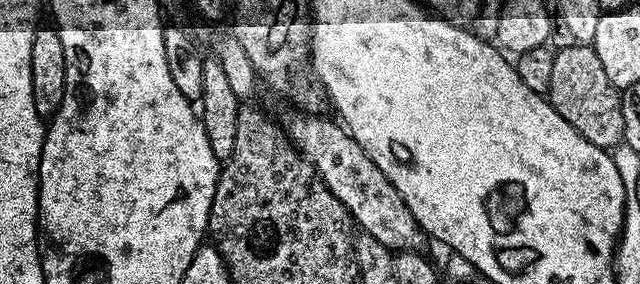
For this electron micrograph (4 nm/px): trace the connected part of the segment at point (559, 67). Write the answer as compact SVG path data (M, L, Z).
M591 45L568 46L572 47L564 47L553 54L546 98L578 134L590 141L590 145L615 149L624 137L620 91L610 77L606 77L606 69L602 69L602 61L598 61L598 53Z

